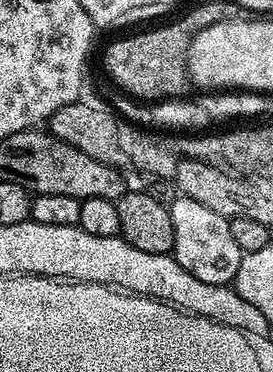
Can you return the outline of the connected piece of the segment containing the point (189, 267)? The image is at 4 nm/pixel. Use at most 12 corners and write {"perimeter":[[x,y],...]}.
{"perimeter":[[190,197],[169,205],[172,255],[207,285],[236,279],[230,220]]}

